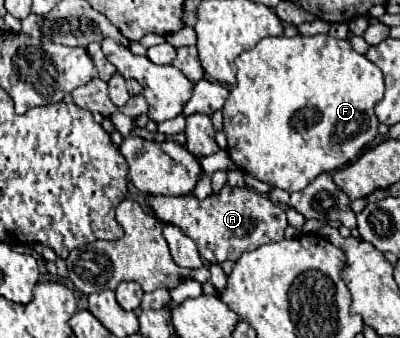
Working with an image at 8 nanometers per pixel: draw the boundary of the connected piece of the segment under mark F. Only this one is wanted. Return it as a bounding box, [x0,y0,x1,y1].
[222,34,384,192]

